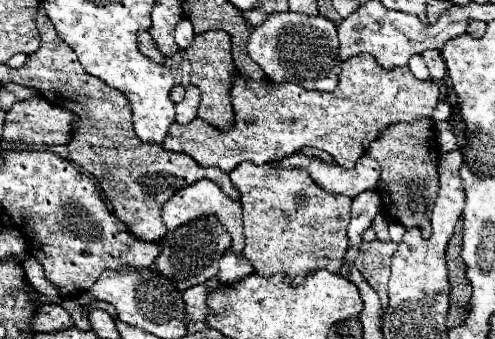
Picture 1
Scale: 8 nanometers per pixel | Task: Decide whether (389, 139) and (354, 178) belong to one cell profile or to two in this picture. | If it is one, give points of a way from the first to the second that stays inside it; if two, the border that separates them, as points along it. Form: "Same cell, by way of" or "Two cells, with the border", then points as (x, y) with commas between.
Two cells, with the border (365, 155), (368, 155), (369, 157), (372, 157), (374, 160), (376, 160), (376, 162), (380, 165), (381, 168), (380, 179), (376, 184), (376, 189)

